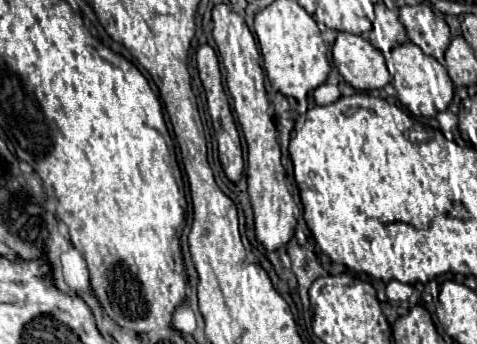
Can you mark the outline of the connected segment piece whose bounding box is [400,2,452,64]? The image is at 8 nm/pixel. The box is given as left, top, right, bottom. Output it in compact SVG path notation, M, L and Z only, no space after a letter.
M424 2L416 6L402 6L400 20L406 26L408 38L420 46L424 54L434 56L440 64L444 64L444 52L452 40L446 20Z

